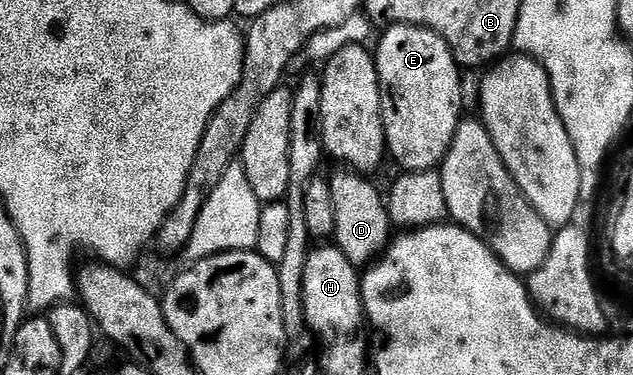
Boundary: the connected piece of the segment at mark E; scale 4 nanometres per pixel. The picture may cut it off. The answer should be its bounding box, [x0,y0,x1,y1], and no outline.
[373,26,464,171]

